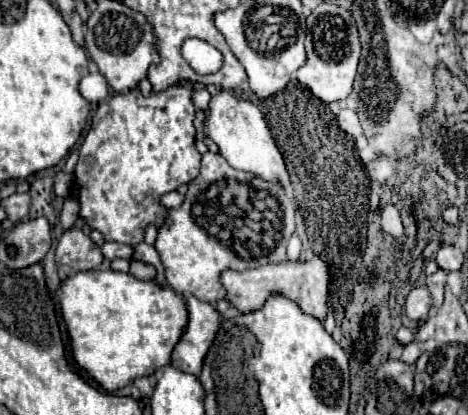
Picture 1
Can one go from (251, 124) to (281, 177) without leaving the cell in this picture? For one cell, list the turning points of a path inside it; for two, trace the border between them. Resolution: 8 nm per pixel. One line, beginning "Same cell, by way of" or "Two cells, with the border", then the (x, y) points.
Same cell, by way of (260, 152)

